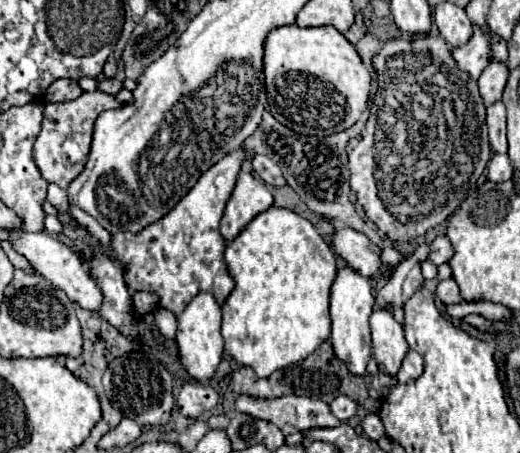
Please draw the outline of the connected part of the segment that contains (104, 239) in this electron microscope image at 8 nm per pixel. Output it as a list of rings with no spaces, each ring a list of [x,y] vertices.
[[[71,206],[70,213],[76,221],[86,227],[89,233],[94,236],[103,247],[107,247],[110,244],[111,235],[93,217],[77,206]]]

